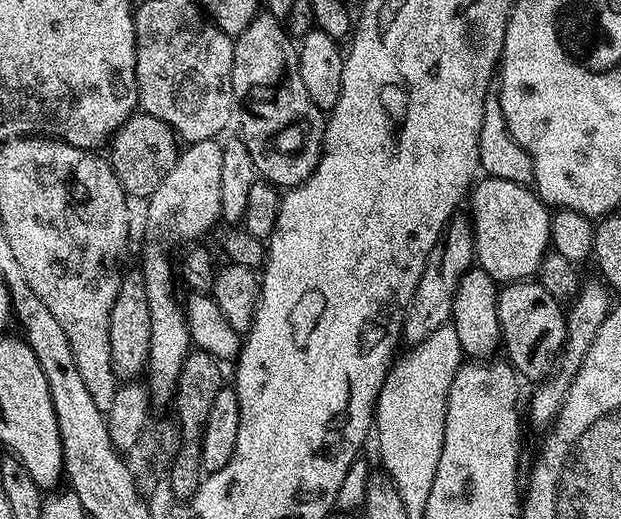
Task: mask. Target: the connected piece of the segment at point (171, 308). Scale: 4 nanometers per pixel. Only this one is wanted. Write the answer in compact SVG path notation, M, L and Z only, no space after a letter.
M219 138L187 144L179 152L176 164L157 191L146 199L148 224L144 227L144 256L138 264L150 301L150 353L146 368L146 386L153 408L164 407L176 398L178 377L188 352L193 350L188 322L184 316L181 296L176 296L177 276L174 263L168 260L172 243L192 245L215 223L221 222L222 205L222 143Z

